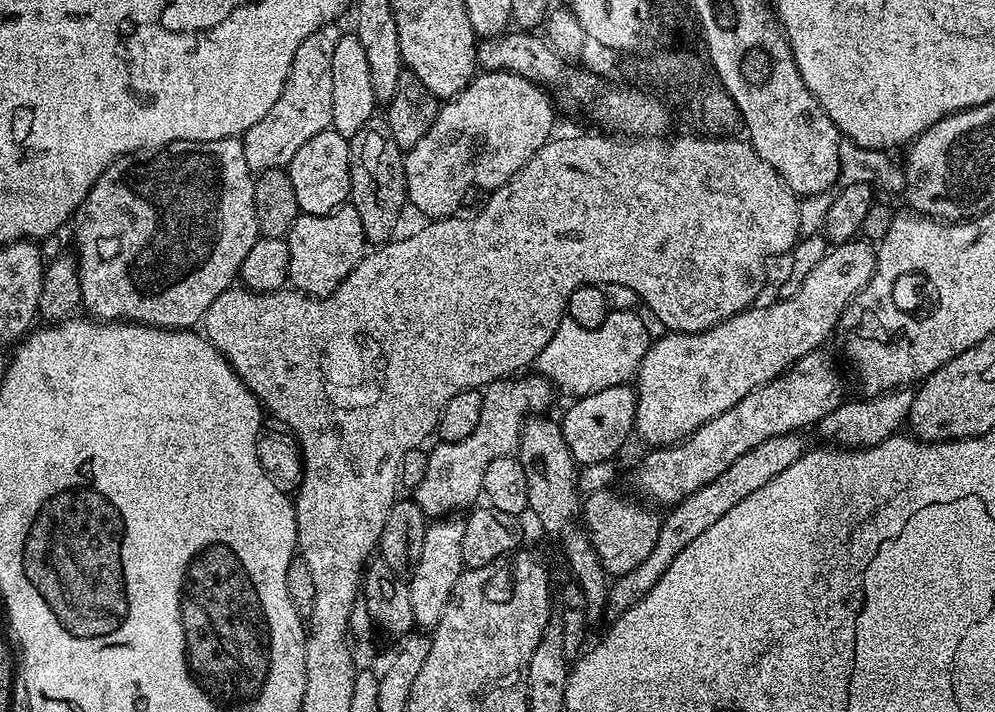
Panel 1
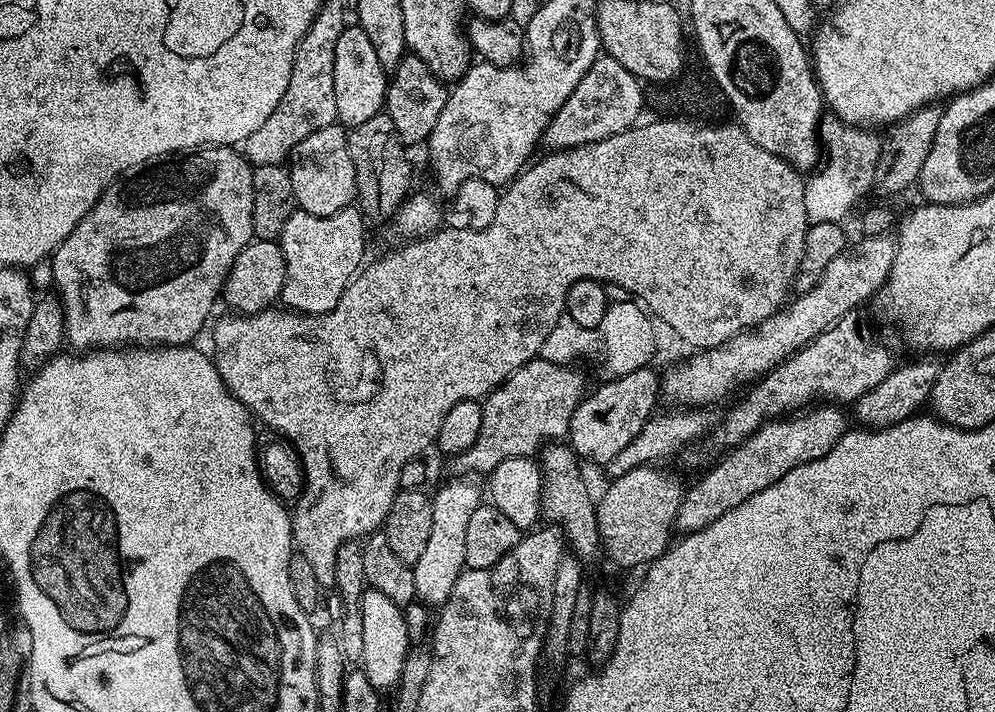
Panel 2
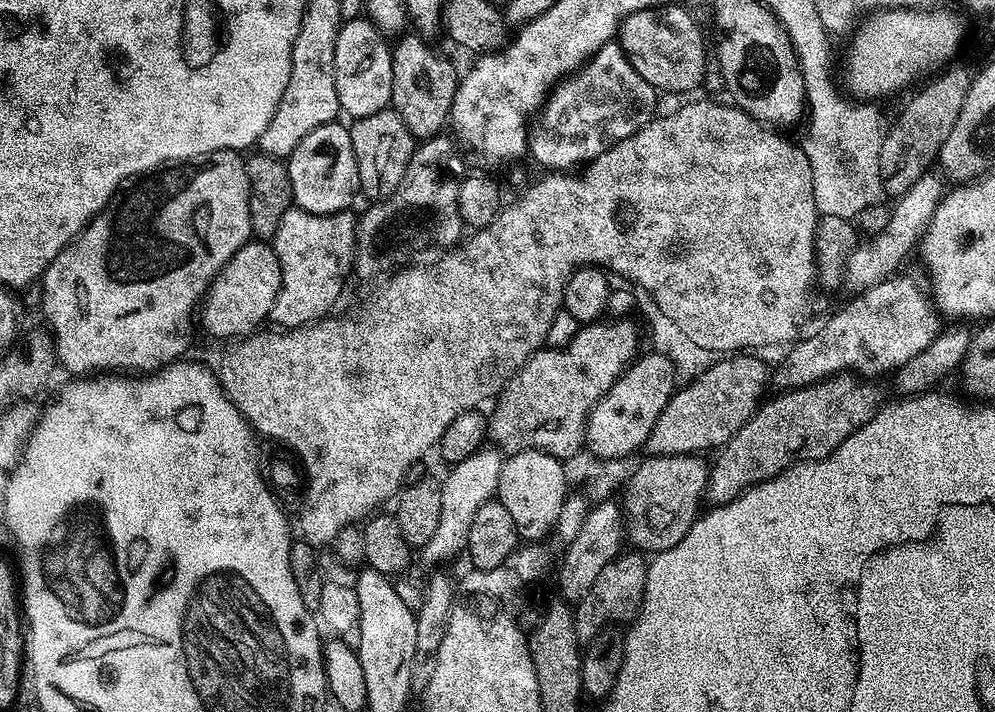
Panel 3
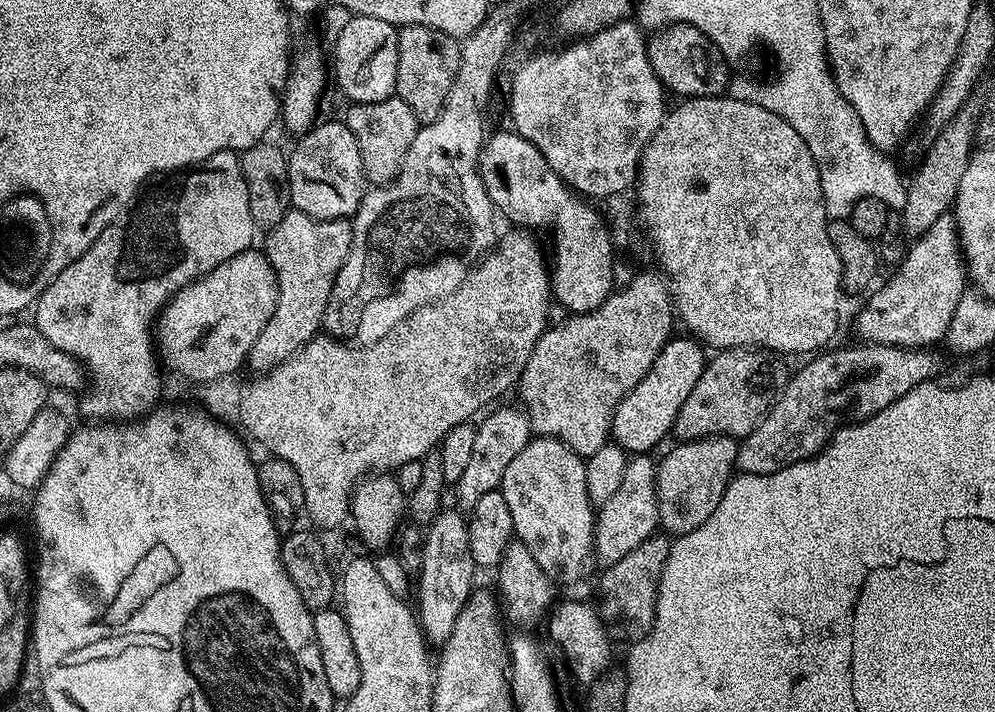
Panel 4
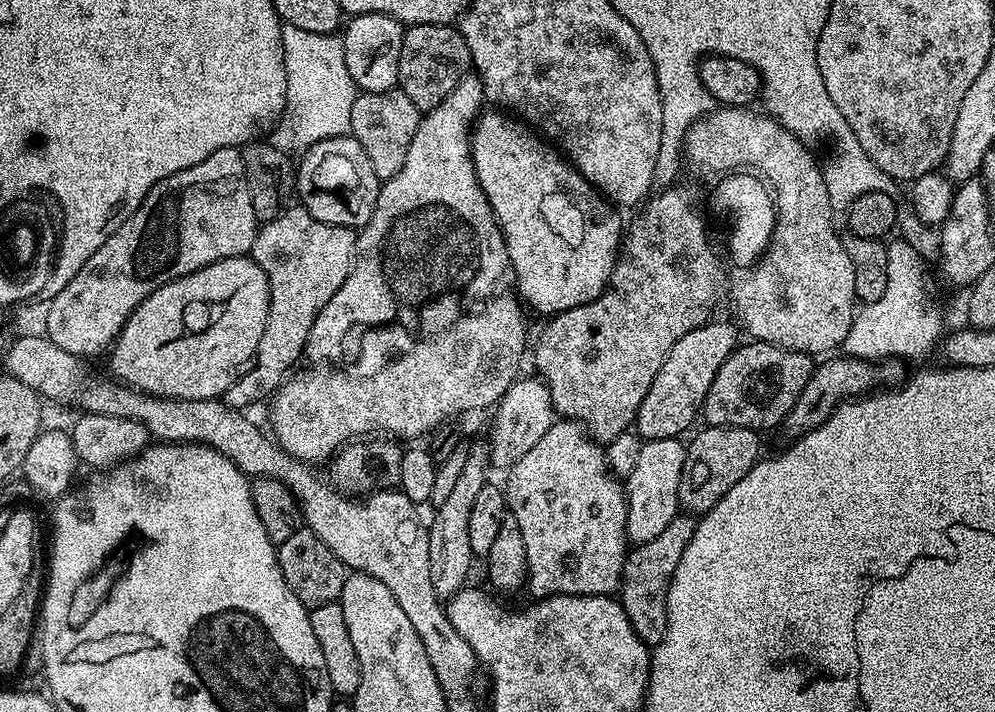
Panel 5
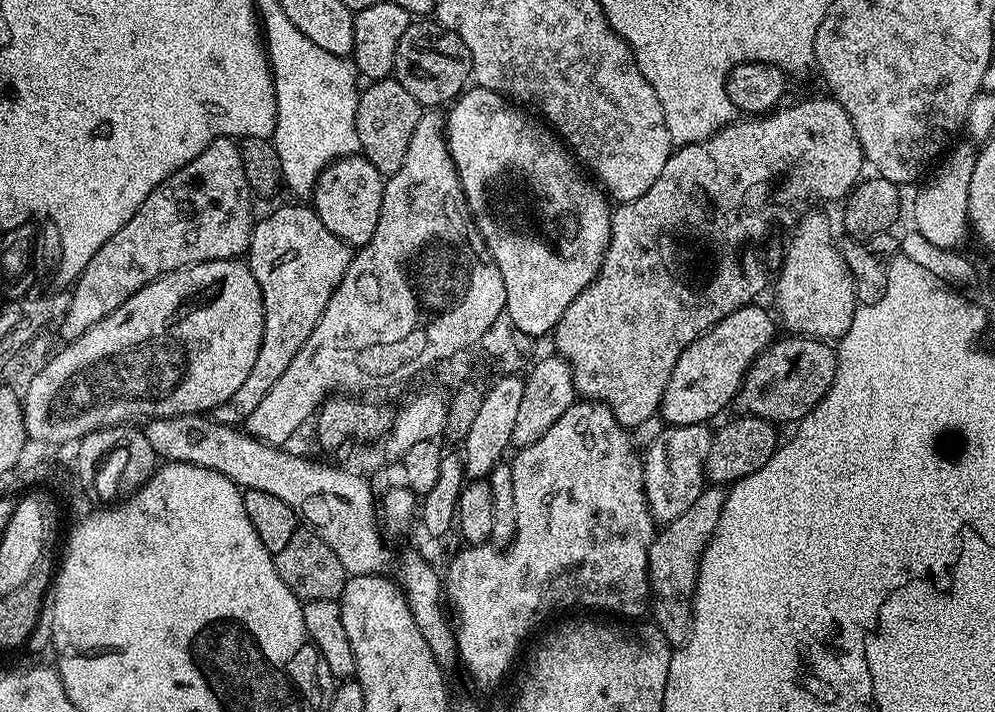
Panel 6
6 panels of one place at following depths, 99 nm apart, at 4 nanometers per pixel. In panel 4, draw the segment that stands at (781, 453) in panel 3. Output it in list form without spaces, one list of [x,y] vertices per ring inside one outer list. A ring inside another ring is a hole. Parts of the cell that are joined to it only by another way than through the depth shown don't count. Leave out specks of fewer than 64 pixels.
[[[856,342],[853,348],[835,348],[813,355],[809,364],[802,365],[797,372],[793,371],[766,418],[762,418],[762,422],[749,436],[739,441],[736,462],[741,473],[774,474],[794,462],[817,456],[845,422],[870,419],[874,414],[886,410],[886,406],[898,402],[902,394],[910,394],[910,390],[918,385],[935,381],[939,377],[936,375],[944,368],[945,353],[936,352],[940,350],[863,342]]]

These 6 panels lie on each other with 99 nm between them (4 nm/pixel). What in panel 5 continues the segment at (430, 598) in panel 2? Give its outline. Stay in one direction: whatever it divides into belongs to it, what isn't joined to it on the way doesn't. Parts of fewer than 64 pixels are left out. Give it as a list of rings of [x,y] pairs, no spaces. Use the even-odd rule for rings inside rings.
[[[516,379],[508,387],[499,404],[495,405],[496,417],[492,420],[492,437],[486,440],[493,469],[495,467],[501,470],[511,468],[518,458],[522,458],[522,454],[527,454],[539,442],[542,434],[546,434],[546,430],[550,430],[554,422],[554,409],[548,385],[543,379],[535,379]]]

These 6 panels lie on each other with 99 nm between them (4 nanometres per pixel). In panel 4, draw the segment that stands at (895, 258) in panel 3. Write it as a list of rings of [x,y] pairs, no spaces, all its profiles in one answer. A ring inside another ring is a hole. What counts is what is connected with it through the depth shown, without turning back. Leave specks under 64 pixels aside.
[[[972,106],[963,107],[935,136],[936,141],[929,146],[916,177],[908,184],[908,201],[902,209],[904,228],[912,238],[930,230],[930,226],[955,205],[958,182],[962,182],[962,174],[966,174],[968,160],[974,151],[972,139],[975,141],[978,136],[978,112]]]

